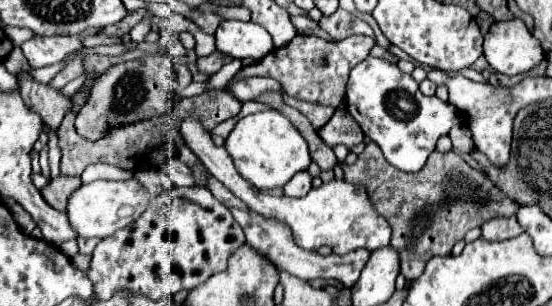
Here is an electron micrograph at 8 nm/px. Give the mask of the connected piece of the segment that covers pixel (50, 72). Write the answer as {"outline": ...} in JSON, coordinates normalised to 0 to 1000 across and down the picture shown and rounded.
{"outline":[[[116,196],[92,216],[56,225],[54,239],[58,255],[62,255],[67,268],[87,275],[91,261],[94,261],[94,255],[98,255],[109,229],[112,229],[112,222],[116,222]]]}

